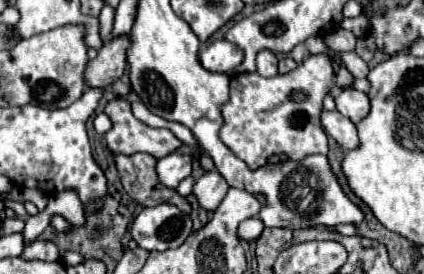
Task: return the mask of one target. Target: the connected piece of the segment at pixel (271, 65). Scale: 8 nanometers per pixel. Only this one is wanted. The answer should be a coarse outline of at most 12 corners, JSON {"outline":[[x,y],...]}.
{"outline":[[257,54],[257,74],[277,76],[277,56]]}

